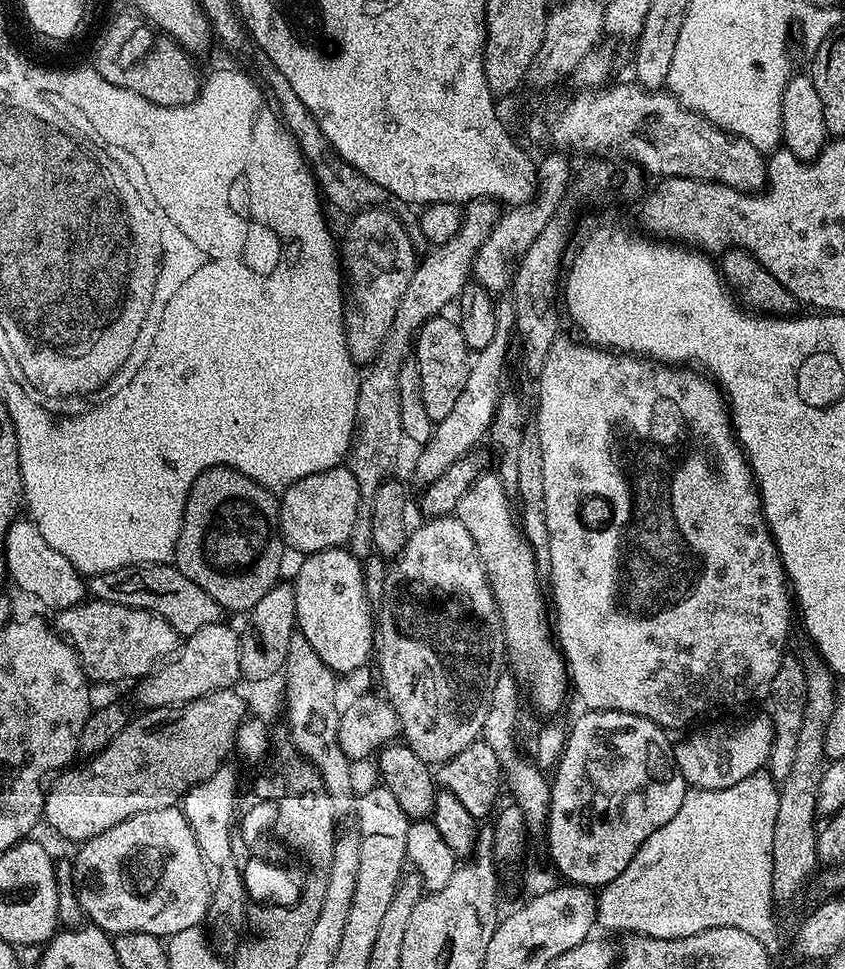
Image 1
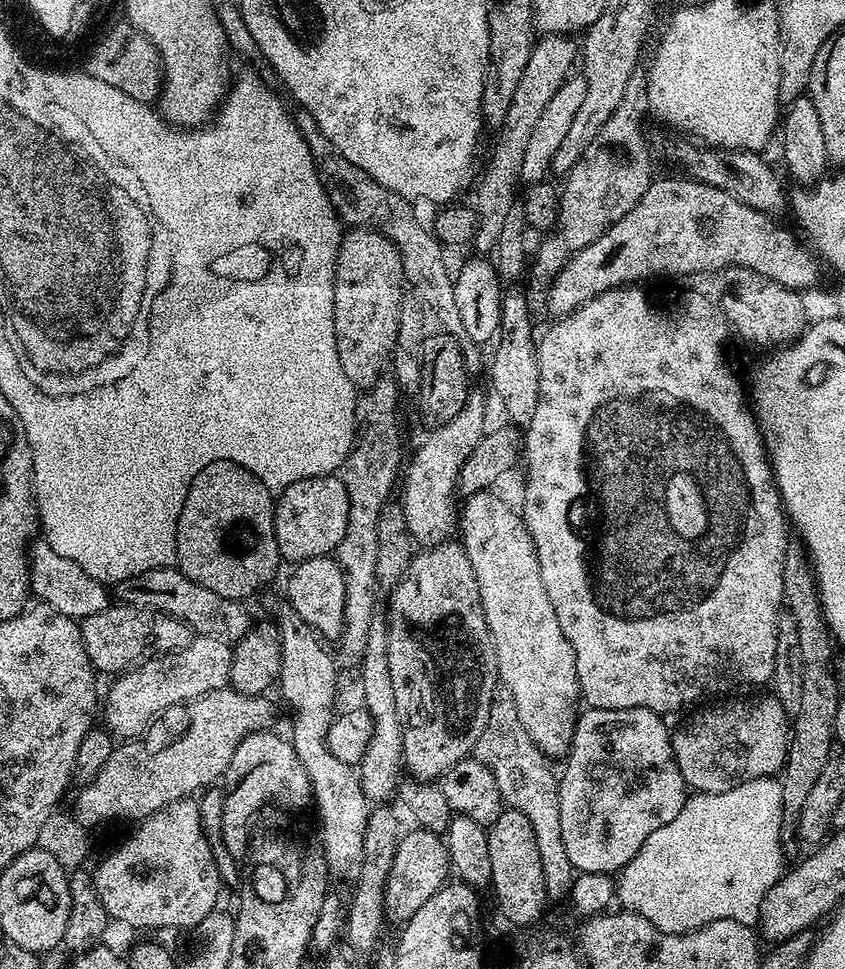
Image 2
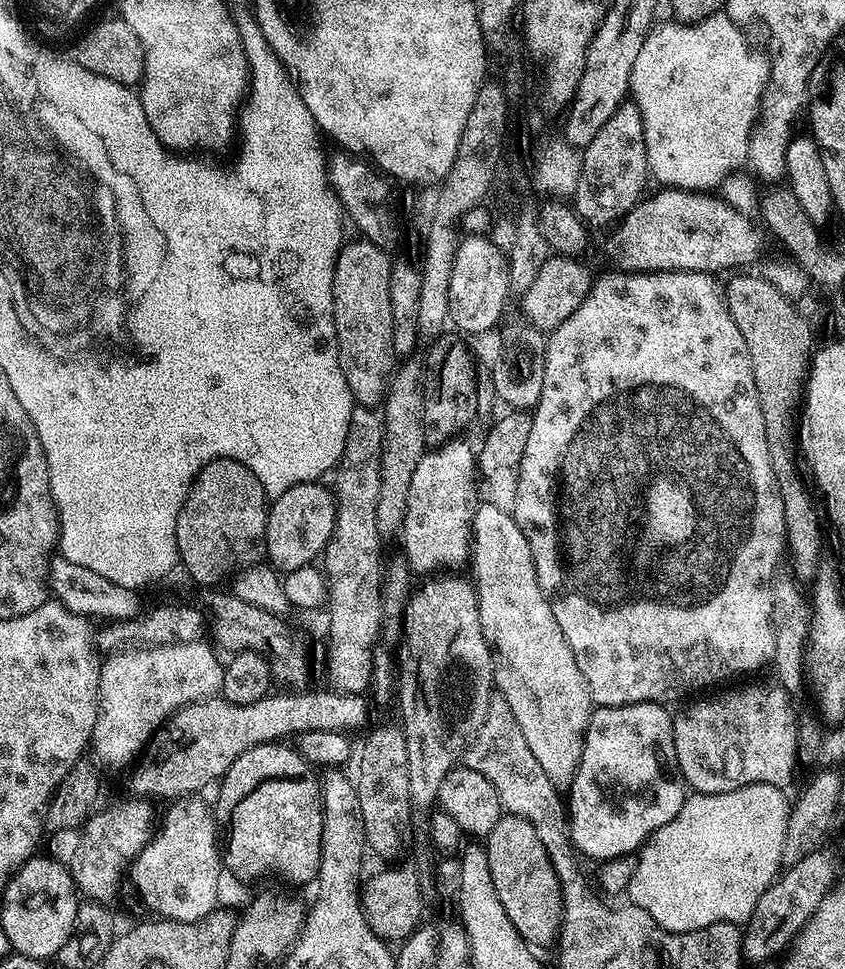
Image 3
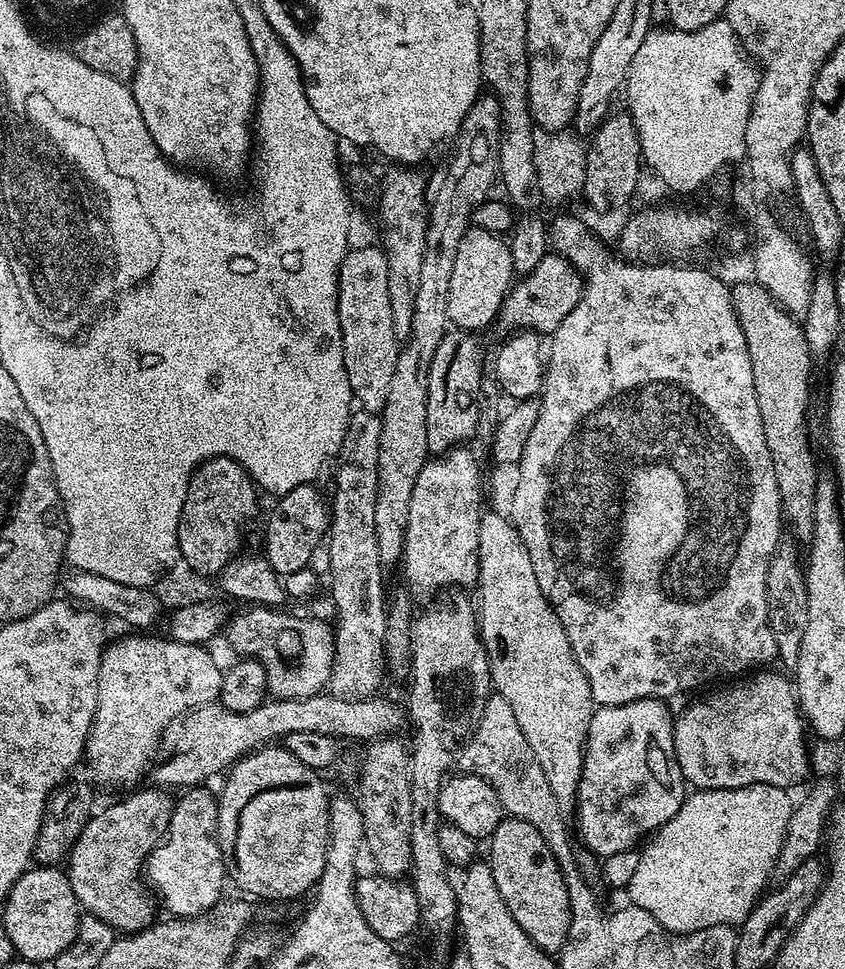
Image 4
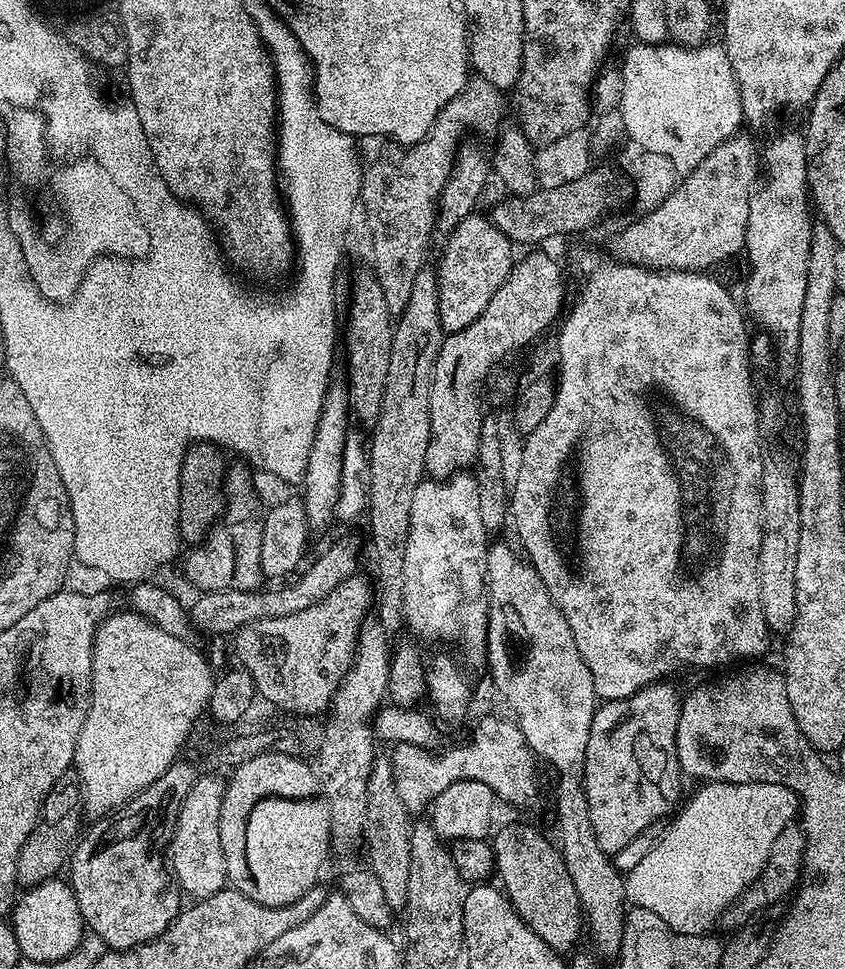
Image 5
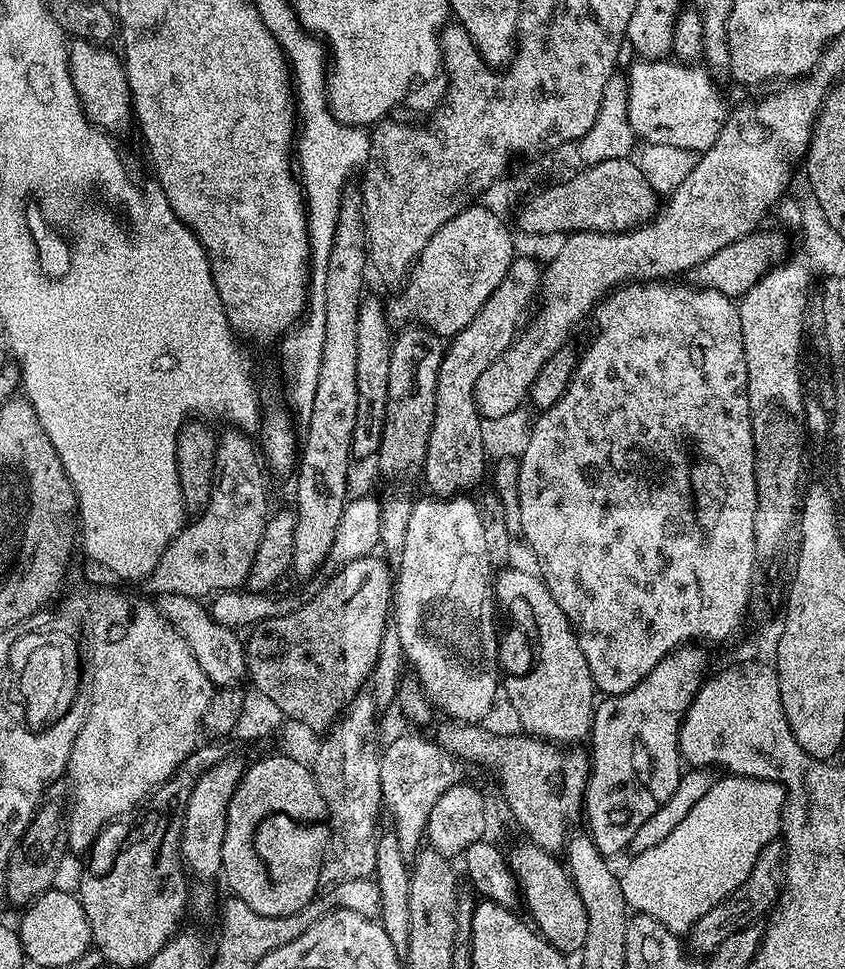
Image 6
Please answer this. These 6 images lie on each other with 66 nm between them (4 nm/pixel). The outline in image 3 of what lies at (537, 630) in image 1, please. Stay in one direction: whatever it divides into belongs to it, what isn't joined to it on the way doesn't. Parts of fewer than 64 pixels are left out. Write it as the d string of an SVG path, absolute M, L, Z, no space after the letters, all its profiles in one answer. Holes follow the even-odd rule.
M477 503L472 519L471 564L470 576L478 598L482 634L492 646L495 691L510 702L510 710L514 710L514 718L518 718L518 727L522 729L534 758L538 758L542 770L546 770L546 778L558 786L571 785L594 711L590 686L586 686L586 678L582 678L582 670L578 670L578 662L574 662L574 650L570 650L570 642L566 642L558 621L554 619L554 610L550 610L550 602L546 594L542 594L542 586L538 586L530 542L526 542L526 534L518 530L518 522L507 507Z

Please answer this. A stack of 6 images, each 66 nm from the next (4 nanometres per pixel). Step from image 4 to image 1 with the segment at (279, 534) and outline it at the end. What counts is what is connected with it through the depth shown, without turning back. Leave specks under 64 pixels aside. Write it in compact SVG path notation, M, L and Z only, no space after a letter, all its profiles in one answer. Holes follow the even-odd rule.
M337 466L294 482L279 497L280 535L289 549L299 554L343 548L351 541L356 519L362 515L360 487L352 469Z

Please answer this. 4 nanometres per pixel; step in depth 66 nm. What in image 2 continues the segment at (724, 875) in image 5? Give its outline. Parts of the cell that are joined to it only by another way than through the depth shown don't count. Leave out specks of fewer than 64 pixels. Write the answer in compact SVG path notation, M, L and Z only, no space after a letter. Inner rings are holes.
M767 776L766 778L754 778L753 780L742 780L738 786L734 786L725 792L696 792L689 795L684 801L682 810L678 810L678 818L674 822L666 822L666 826L654 830L646 842L642 842L642 850L630 858L626 867L618 873L616 895L619 903L629 912L637 912L642 918L646 918L655 928L663 932L694 932L697 928L706 926L715 920L733 920L752 926L760 919L760 907L762 898L779 882L782 873L785 871L784 852L780 849L780 828L785 827L784 815L782 814L782 786L779 779Z

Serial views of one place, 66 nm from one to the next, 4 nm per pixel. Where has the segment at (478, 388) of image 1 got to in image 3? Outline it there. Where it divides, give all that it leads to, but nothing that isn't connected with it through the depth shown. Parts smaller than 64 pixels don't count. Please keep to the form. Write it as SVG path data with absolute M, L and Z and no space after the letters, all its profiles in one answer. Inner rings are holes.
M453 438L437 444L431 450L425 451L424 457L414 470L414 478L410 478L410 494L406 502L406 514L402 525L404 532L404 547L402 553L408 559L413 573L433 573L442 570L446 564L460 564L469 559L472 542L472 519L476 513L478 497L476 484L478 480L478 452L470 441L465 438Z

